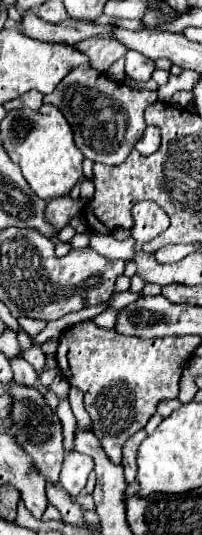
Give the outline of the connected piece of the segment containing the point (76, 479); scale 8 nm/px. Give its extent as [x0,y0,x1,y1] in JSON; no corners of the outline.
[60,451,94,497]

